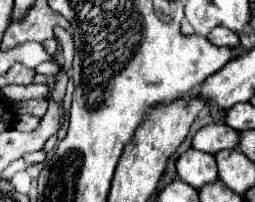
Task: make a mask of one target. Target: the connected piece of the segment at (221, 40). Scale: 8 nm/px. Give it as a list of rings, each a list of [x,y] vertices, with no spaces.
[[[215,28],[209,36],[209,42],[211,44],[215,44],[215,46],[229,46],[229,48],[233,48],[233,50],[237,50],[239,48],[239,36],[235,34],[235,32],[229,32],[227,28]]]

